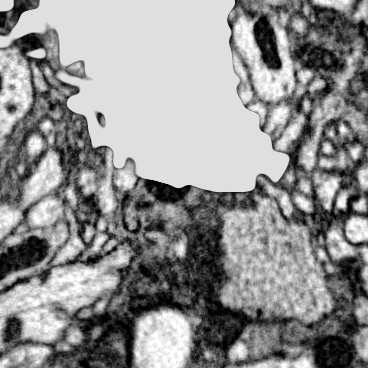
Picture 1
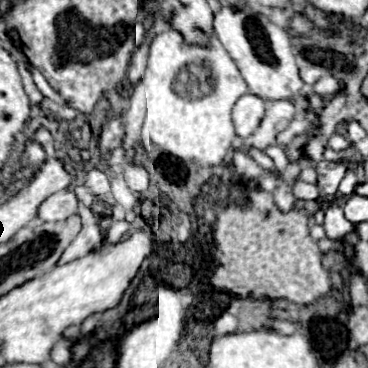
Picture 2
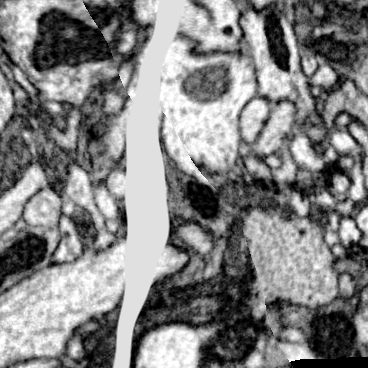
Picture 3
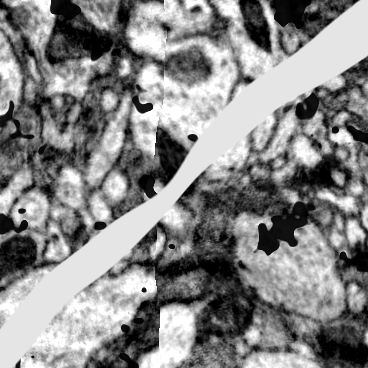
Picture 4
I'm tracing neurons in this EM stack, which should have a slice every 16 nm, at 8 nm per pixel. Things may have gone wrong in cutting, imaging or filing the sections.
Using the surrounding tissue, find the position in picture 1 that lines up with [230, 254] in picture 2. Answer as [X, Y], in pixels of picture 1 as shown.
[240, 262]

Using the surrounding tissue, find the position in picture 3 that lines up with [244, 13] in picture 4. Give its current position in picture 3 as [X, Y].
[269, 38]

